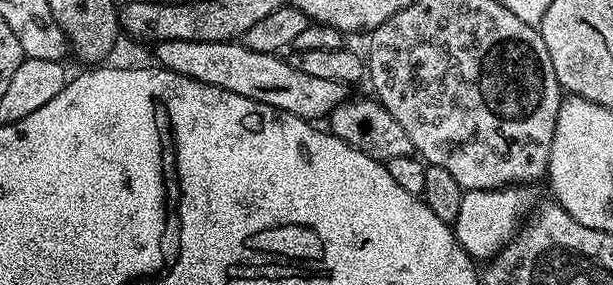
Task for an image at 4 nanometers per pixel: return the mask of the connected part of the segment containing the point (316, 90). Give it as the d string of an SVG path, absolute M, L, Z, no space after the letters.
M159 40L153 48L154 56L158 59L155 61L168 72L223 88L256 102L264 102L276 110L299 116L301 120L318 122L321 116L322 119L329 117L347 99L347 85L304 74L304 70L297 63L289 64L282 60L286 58L278 54L260 54L256 50L248 50L242 42Z

